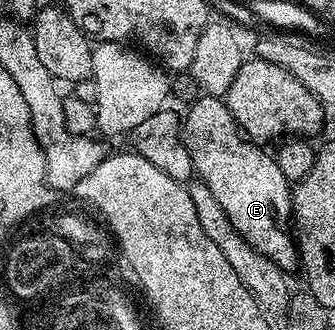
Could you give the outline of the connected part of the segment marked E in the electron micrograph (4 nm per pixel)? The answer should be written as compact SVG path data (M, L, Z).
M200 95L197 98L197 101L189 107L188 114L185 112L182 117L184 146L186 151L190 151L195 176L204 181L227 218L230 219L230 223L250 247L272 260L283 271L290 271L292 268L295 270L298 265L298 250L292 230L293 186L286 179L286 175L282 175L275 156L269 150L268 153L264 150L267 148L261 147L245 136L221 98L207 95Z

